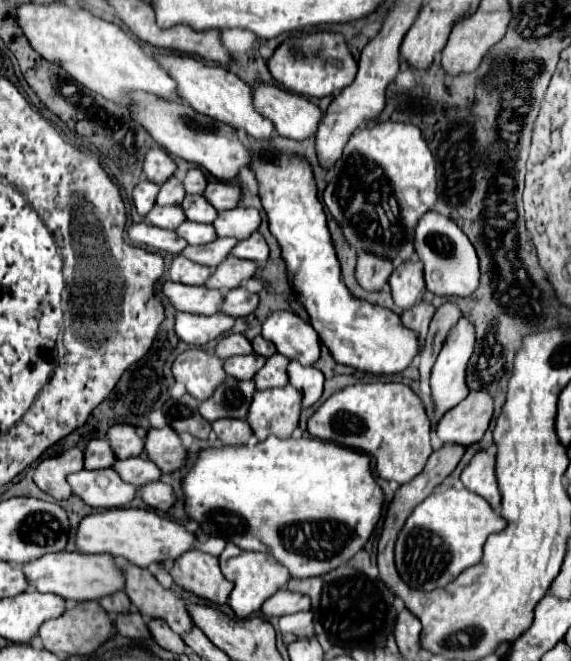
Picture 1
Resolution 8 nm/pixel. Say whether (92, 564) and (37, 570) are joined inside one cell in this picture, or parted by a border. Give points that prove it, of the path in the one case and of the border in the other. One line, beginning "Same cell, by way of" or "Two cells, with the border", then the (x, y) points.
Same cell, by way of (64, 567)

